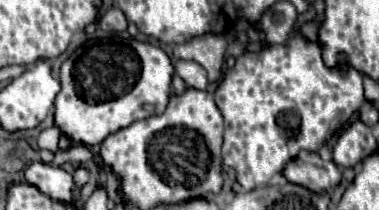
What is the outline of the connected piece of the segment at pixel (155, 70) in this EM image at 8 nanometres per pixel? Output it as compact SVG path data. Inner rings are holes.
M120 36L88 40L84 46L76 48L60 66L58 72L60 94L56 96L54 102L54 126L58 126L58 130L64 136L68 136L74 144L98 146L108 134L114 134L116 130L122 130L132 122L152 114L144 106L152 106L154 112L164 112L172 92L170 88L172 76L174 76L174 64L158 46L138 42L134 38L124 40Z

